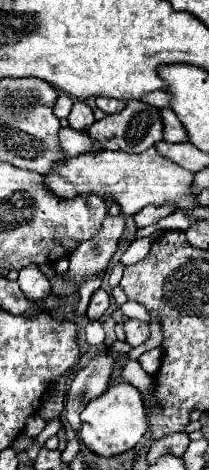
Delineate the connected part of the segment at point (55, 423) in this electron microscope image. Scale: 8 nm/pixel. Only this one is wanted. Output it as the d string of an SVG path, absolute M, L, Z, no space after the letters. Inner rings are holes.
M60 418L50 420L50 422L46 424L46 428L44 428L44 430L42 430L42 432L36 436L36 440L34 440L34 442L36 442L38 446L44 446L44 442L46 442L50 436L54 436L54 434L60 430L60 424L62 424L62 422L60 422Z

